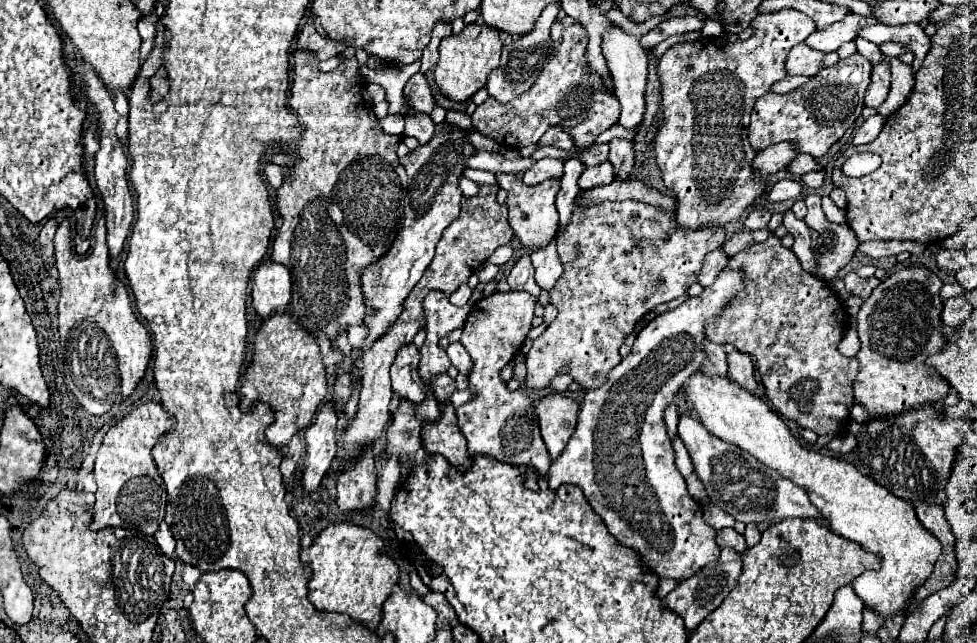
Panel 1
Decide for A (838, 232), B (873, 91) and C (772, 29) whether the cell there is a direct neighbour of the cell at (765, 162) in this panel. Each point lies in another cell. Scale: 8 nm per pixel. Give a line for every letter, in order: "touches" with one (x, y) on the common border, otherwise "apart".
A: apart
B: apart
C: touches (752, 168)

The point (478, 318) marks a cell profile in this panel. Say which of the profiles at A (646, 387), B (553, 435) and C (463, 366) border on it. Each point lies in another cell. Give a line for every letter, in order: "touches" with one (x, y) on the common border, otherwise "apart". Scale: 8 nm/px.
A: touches (548, 468)
B: touches (540, 432)
C: touches (468, 355)

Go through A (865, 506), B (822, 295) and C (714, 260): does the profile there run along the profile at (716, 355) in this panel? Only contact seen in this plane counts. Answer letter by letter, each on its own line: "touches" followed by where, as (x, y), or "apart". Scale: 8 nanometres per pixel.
A: touches (712, 375)
B: touches (716, 342)
C: apart

